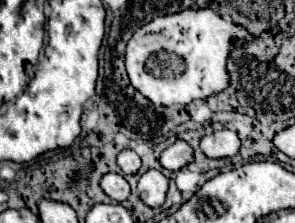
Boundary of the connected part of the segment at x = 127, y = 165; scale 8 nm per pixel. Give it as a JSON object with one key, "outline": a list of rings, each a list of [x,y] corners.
{"outline":[[[130,148],[122,150],[122,152],[118,154],[116,162],[118,162],[118,166],[120,166],[120,170],[122,170],[124,174],[136,174],[138,168],[140,168],[140,156],[138,156],[134,150],[130,150]]]}

